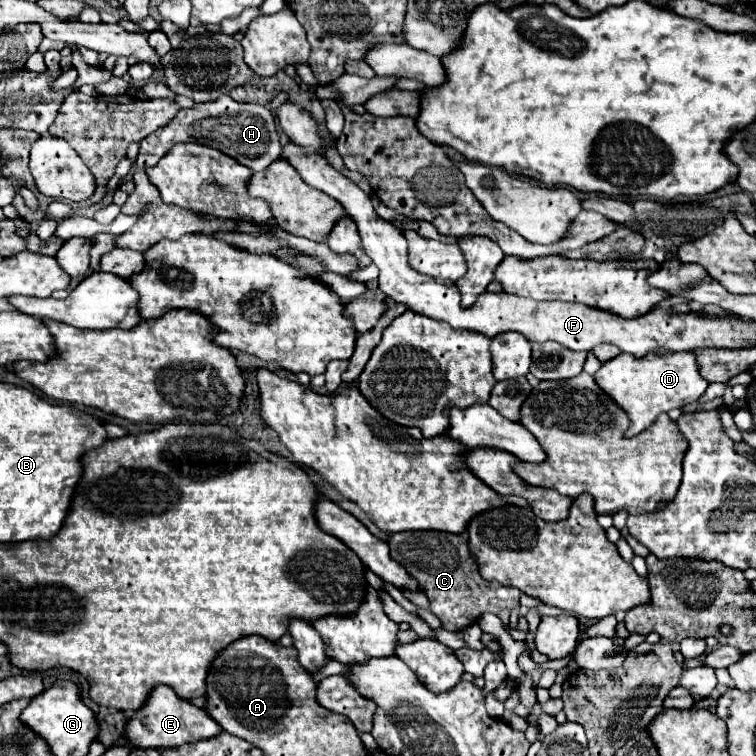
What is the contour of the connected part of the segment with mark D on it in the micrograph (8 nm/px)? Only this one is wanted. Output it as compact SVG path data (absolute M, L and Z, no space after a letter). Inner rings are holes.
M619 353L609 363L603 363L593 377L595 383L627 413L629 429L625 437L633 437L635 433L641 433L645 427L649 427L655 421L659 413L667 413L671 409L697 401L709 385L699 375L693 353L647 353L645 357ZM613 389L615 395L611 395Z

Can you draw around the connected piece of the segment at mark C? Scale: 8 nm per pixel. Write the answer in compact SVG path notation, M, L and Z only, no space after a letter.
M403 531L389 537L389 547L395 559L399 559L407 573L413 575L421 591L429 597L431 613L437 615L447 631L463 631L473 625L485 611L499 613L501 609L519 607L519 589L499 583L483 581L477 573L475 559L469 555L467 533L443 533L443 531Z

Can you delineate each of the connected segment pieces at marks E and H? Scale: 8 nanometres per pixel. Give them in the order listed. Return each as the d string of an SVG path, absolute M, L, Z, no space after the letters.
M157 685L153 699L149 697L149 705L145 709L137 711L127 727L125 735L131 741L131 745L141 747L141 749L171 749L171 747L181 747L183 743L195 743L199 739L211 739L219 735L223 729L217 725L213 717L205 709L197 709L193 703L177 697L177 693L169 687Z
M217 97L217 101L207 101L207 103L195 103L191 109L181 109L173 121L169 121L165 127L157 129L149 137L139 141L139 155L135 169L145 171L177 143L199 143L207 147L215 147L221 153L231 155L237 159L241 165L249 167L251 171L263 171L267 165L271 165L275 159L281 155L281 143L279 143L279 133L275 127L275 117L269 111L269 107L257 105L257 103L239 103L231 97Z

